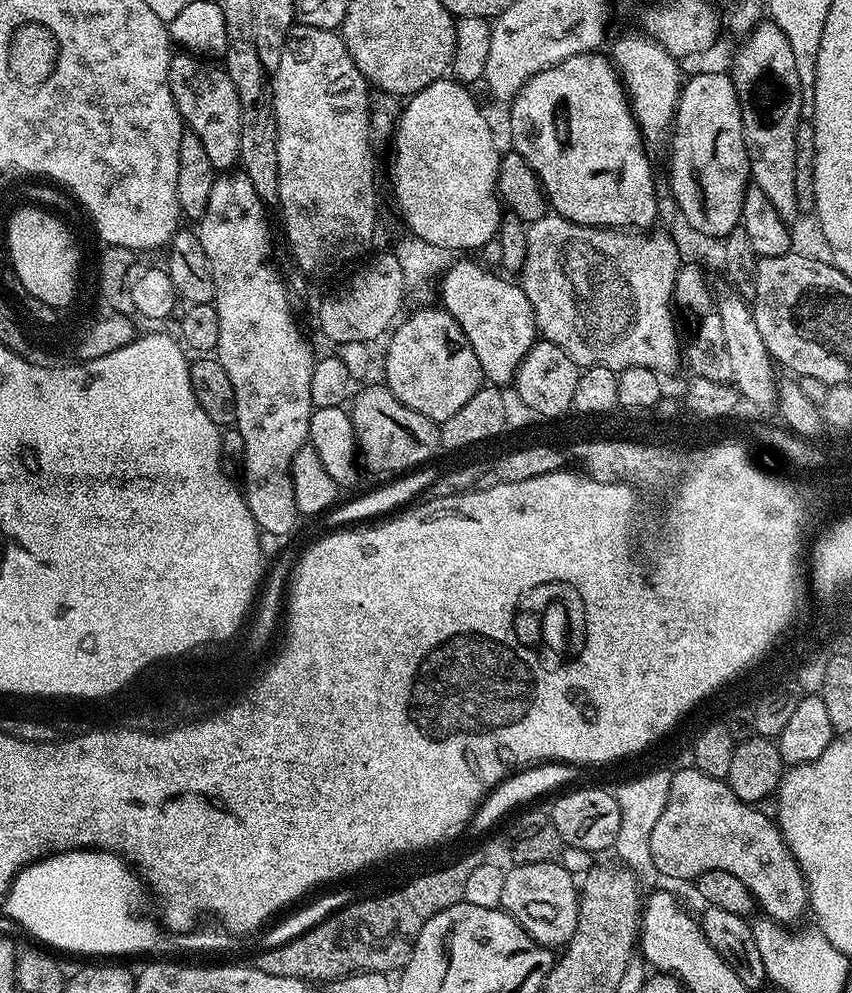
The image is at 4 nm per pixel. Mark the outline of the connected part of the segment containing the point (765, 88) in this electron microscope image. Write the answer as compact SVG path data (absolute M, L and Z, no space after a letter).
M761 22L743 37L740 53L730 67L730 75L734 82L734 90L738 94L740 113L742 114L742 134L748 151L748 171L751 183L766 198L778 214L789 222L801 215L798 206L798 186L796 185L796 131L802 122L802 82L798 82L798 69L794 63L794 53L790 50L790 42L786 42L786 34L778 30L771 22Z

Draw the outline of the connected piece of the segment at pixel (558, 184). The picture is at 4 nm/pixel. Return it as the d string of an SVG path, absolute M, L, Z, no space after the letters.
M594 51L571 56L570 58L566 58L566 62L550 66L546 70L534 74L525 82L522 86L522 90L518 90L516 97L510 101L509 108L512 109L508 112L508 128L512 131L511 147L518 155L521 155L536 172L536 176L540 180L540 184L544 188L544 193L547 196L547 203L550 205L551 211L555 213L555 215L566 218L571 224L581 224L582 226L590 226L591 228L648 230L651 229L658 220L655 194L657 177L655 175L652 176L652 164L648 161L647 150L649 151L649 149L646 147L646 141L640 132L640 127L636 124L628 94L624 91L624 83L621 82L616 71L616 65L612 63L607 55L600 55L601 53L599 51Z

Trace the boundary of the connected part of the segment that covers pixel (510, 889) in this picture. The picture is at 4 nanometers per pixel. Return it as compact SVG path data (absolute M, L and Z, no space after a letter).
M560 862L517 864L505 871L502 882L500 907L520 923L522 930L526 930L536 944L553 950L568 943L578 922L578 880L562 865Z

